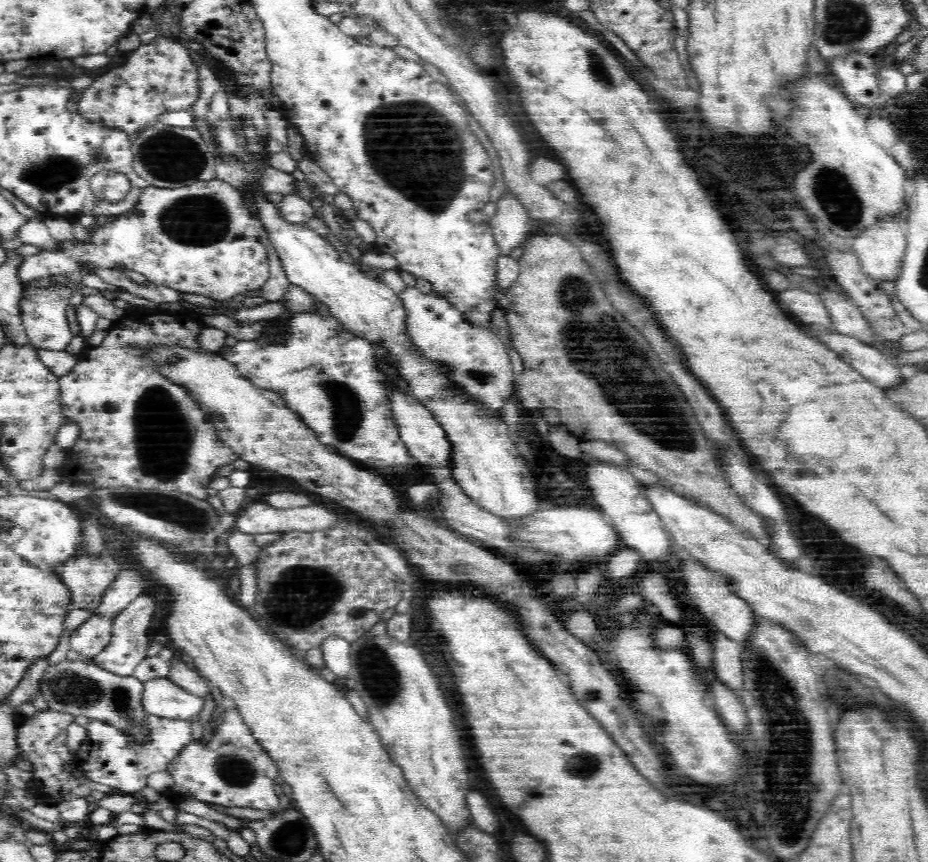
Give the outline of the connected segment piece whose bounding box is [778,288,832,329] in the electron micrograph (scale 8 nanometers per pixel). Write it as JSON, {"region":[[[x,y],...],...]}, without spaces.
{"region":[[[792,288],[792,290],[784,290],[778,296],[778,302],[782,304],[782,308],[792,312],[798,320],[806,324],[824,324],[825,329],[831,328],[830,311],[816,294],[810,294],[800,288]]]}

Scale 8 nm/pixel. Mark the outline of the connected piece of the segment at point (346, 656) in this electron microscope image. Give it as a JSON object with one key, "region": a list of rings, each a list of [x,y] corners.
{"region":[[[328,637],[319,645],[323,663],[340,681],[347,681],[351,670],[351,643],[340,637]]]}

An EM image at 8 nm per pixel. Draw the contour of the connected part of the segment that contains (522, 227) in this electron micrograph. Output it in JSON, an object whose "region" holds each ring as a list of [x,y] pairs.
{"region":[[[511,194],[497,203],[497,211],[488,219],[492,225],[498,254],[508,256],[514,248],[523,246],[532,237],[532,219],[524,205]]]}

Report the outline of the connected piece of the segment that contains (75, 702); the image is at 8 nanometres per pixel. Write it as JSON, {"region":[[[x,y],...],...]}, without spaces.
{"region":[[[62,660],[48,665],[38,680],[38,692],[50,708],[65,709],[74,716],[103,718],[114,726],[128,726],[140,722],[145,712],[142,710],[143,682],[135,676],[118,676],[90,661]]]}

